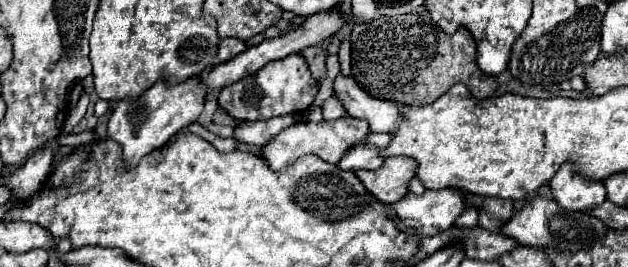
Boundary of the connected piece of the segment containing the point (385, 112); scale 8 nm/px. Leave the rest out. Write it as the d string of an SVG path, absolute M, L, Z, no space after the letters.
M342 73L334 79L334 95L342 101L344 109L348 111L350 117L358 117L358 119L366 119L370 123L372 133L394 133L398 131L398 125L404 121L400 107L394 101L382 101L382 99L374 99L370 95L366 95L352 77L344 77Z

